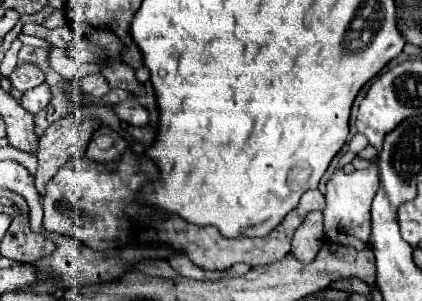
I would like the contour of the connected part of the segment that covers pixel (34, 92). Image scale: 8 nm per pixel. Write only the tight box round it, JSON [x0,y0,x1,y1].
[22,82,50,114]

